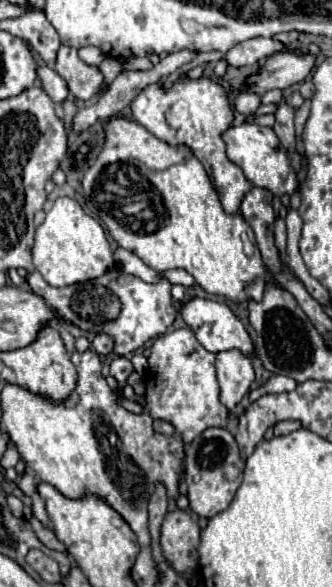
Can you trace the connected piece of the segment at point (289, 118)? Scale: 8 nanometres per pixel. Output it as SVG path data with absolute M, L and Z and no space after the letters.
M286 102L278 104L274 132L282 140L284 148L288 152L292 152L294 150L294 108L290 108L290 104L286 104Z

